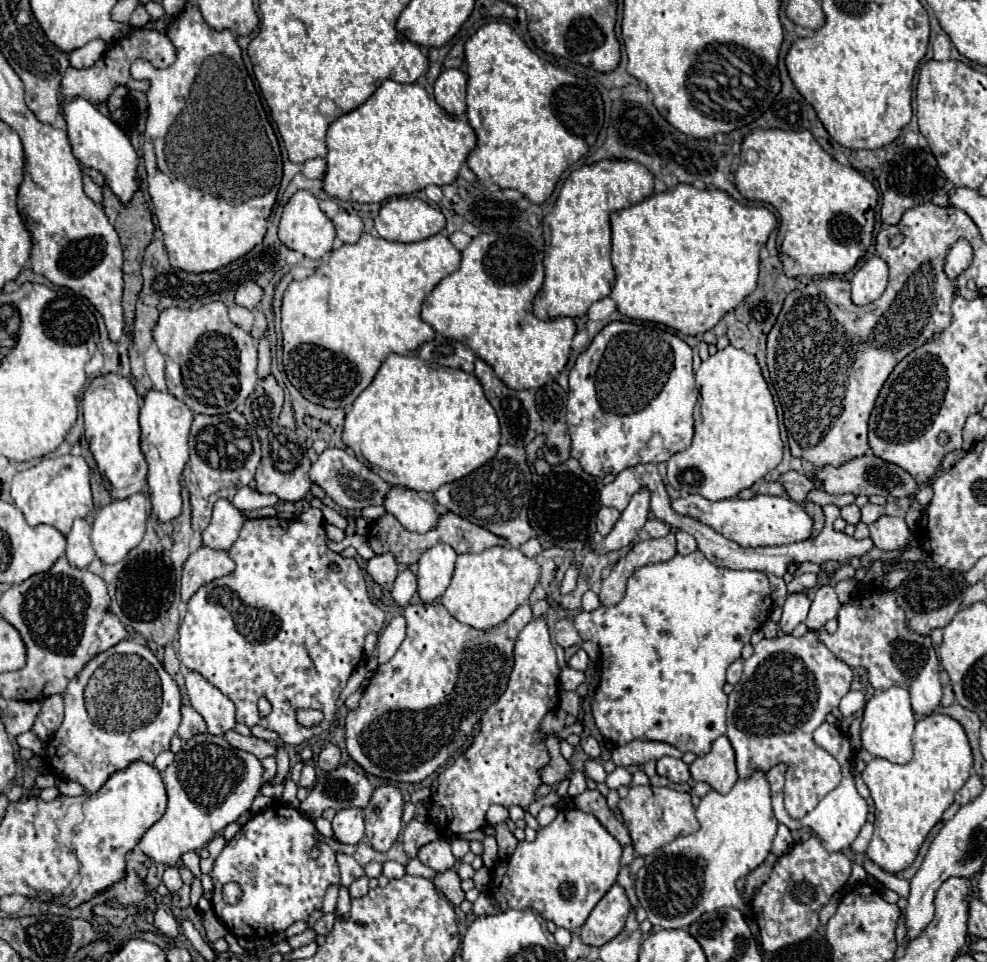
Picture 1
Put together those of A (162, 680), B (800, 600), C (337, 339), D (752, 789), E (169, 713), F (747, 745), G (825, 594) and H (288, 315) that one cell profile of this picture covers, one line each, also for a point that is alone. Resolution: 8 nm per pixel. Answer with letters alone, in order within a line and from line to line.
A E
B
C H
D
F
G

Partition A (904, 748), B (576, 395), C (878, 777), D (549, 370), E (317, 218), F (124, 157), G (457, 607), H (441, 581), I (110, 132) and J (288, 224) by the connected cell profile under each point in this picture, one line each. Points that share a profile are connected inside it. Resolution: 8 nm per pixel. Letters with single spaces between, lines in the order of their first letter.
A
B
C
D
E J
F I
G
H

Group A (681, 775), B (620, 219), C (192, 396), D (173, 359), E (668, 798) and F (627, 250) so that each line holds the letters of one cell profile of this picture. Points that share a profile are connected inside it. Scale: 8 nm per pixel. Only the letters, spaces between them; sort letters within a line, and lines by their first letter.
A
B F
C D
E

